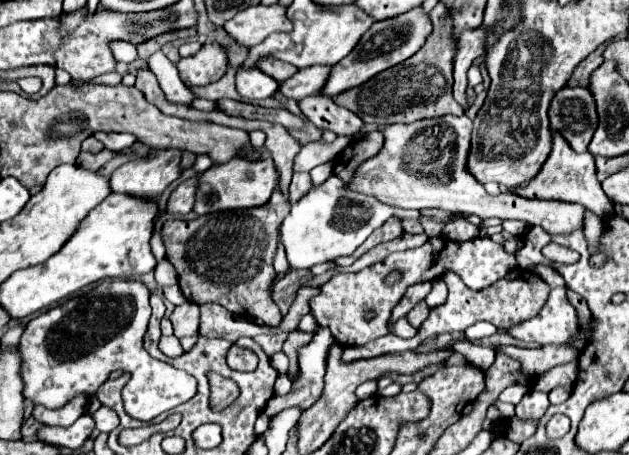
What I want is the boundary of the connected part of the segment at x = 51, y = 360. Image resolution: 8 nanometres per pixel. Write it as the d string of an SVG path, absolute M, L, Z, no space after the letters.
M103 280L91 292L65 300L55 308L31 318L19 342L23 354L21 376L25 380L25 398L45 408L61 408L81 392L95 394L97 388L109 378L113 370L131 374L122 392L125 411L141 422L151 422L159 414L173 410L175 406L191 400L197 392L197 380L183 370L177 370L161 360L151 358L143 348L143 334L151 316L149 290L139 280Z

